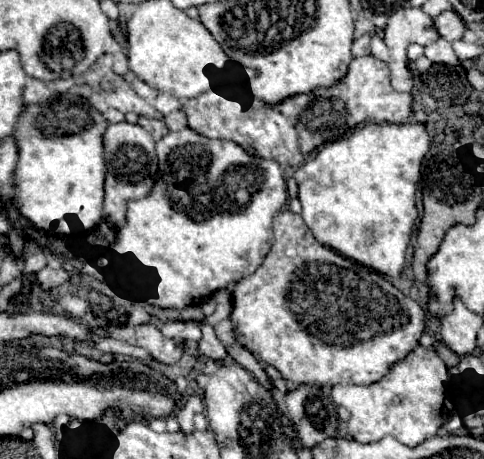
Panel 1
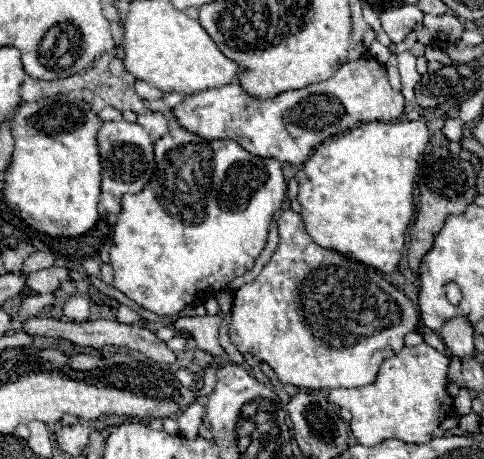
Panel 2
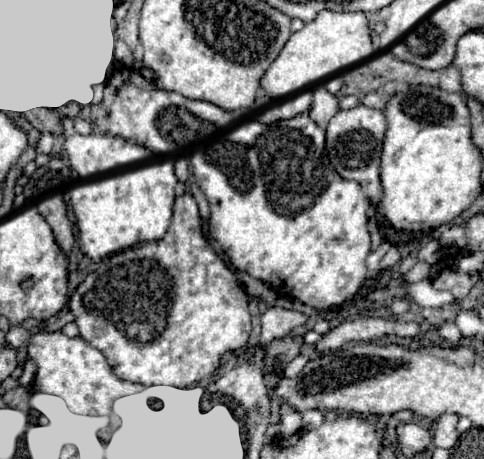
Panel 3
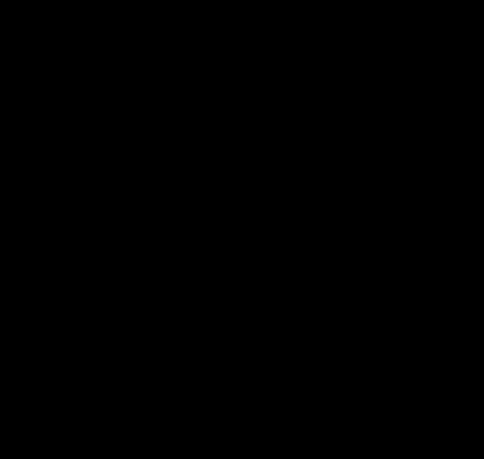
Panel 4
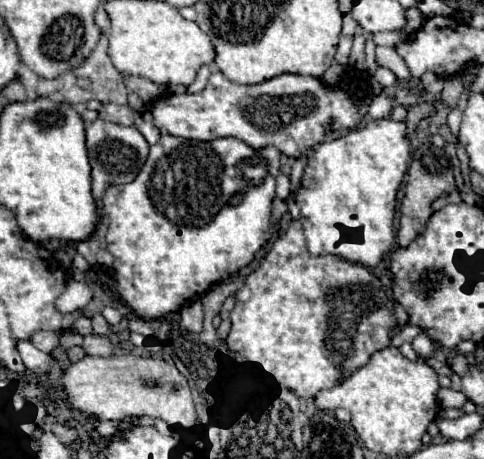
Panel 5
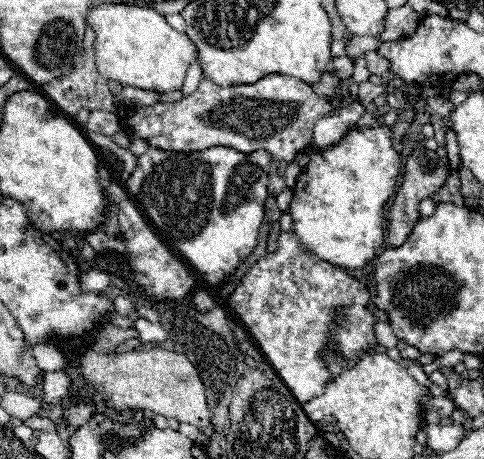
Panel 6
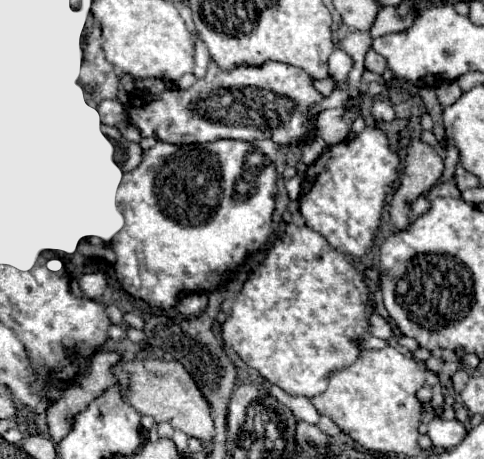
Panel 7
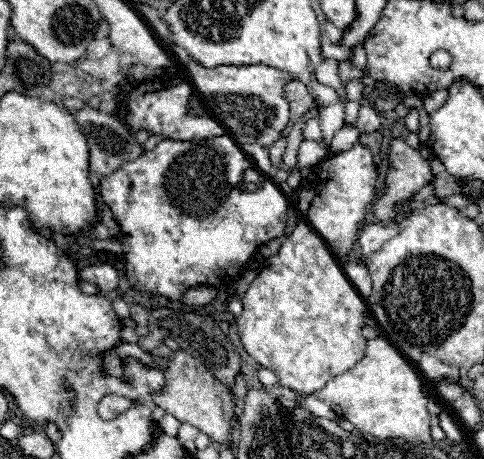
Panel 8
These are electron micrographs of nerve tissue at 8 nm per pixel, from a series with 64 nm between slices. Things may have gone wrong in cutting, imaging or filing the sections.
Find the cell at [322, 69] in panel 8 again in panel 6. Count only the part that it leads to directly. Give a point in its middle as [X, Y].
[341, 66]

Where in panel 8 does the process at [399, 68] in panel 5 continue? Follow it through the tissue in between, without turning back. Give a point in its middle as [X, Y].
[345, 71]

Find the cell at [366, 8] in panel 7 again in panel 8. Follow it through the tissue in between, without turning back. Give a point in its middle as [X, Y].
[337, 3]

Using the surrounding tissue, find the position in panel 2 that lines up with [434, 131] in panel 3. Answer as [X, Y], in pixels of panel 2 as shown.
[44, 140]

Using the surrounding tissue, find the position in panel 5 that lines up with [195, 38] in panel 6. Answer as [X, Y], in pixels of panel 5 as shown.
[204, 29]

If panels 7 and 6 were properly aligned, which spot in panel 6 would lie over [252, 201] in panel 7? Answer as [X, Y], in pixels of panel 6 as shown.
[242, 210]

